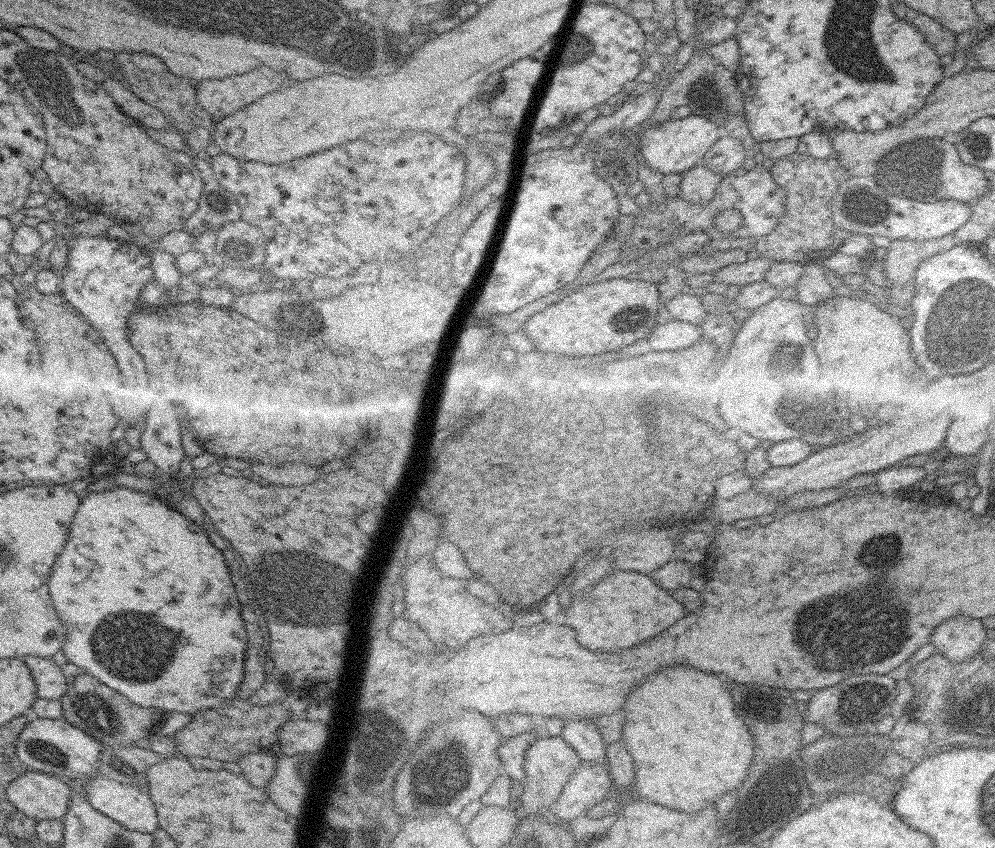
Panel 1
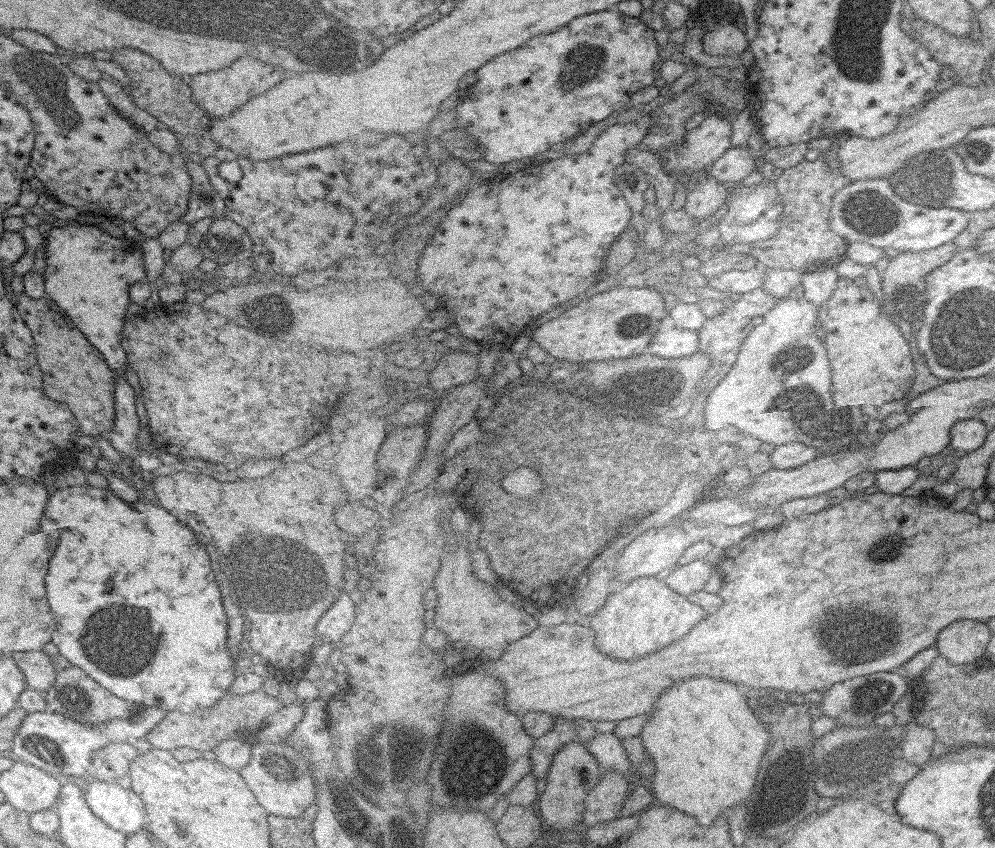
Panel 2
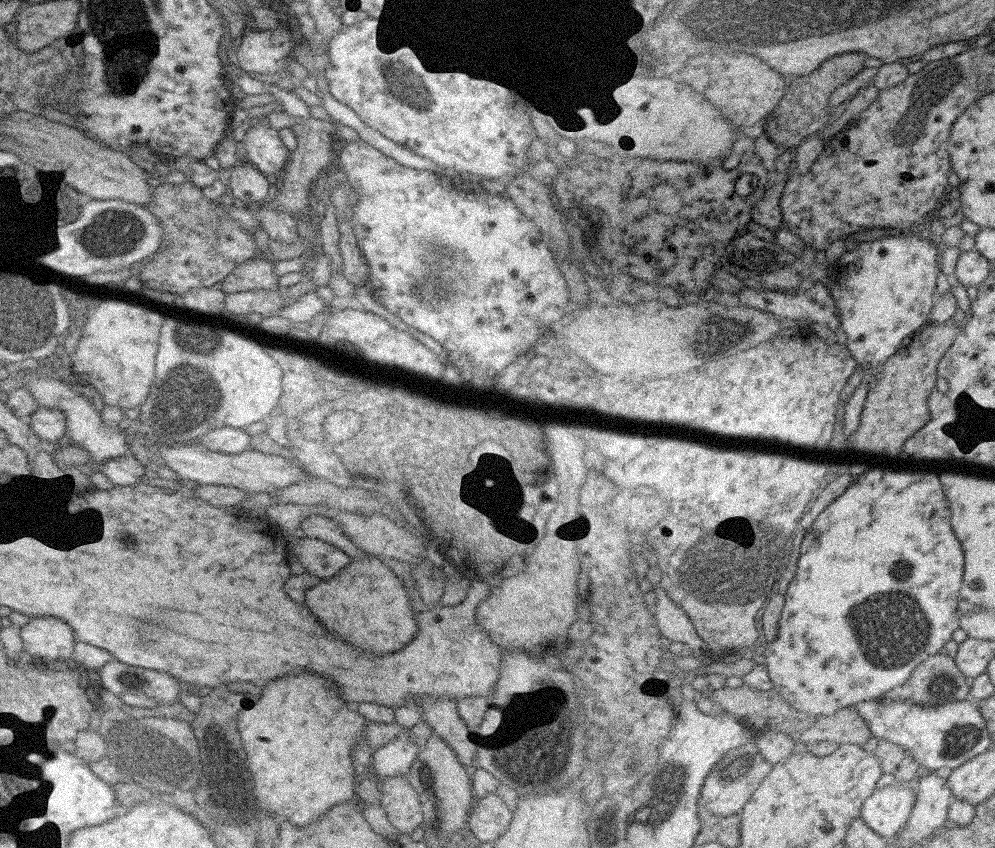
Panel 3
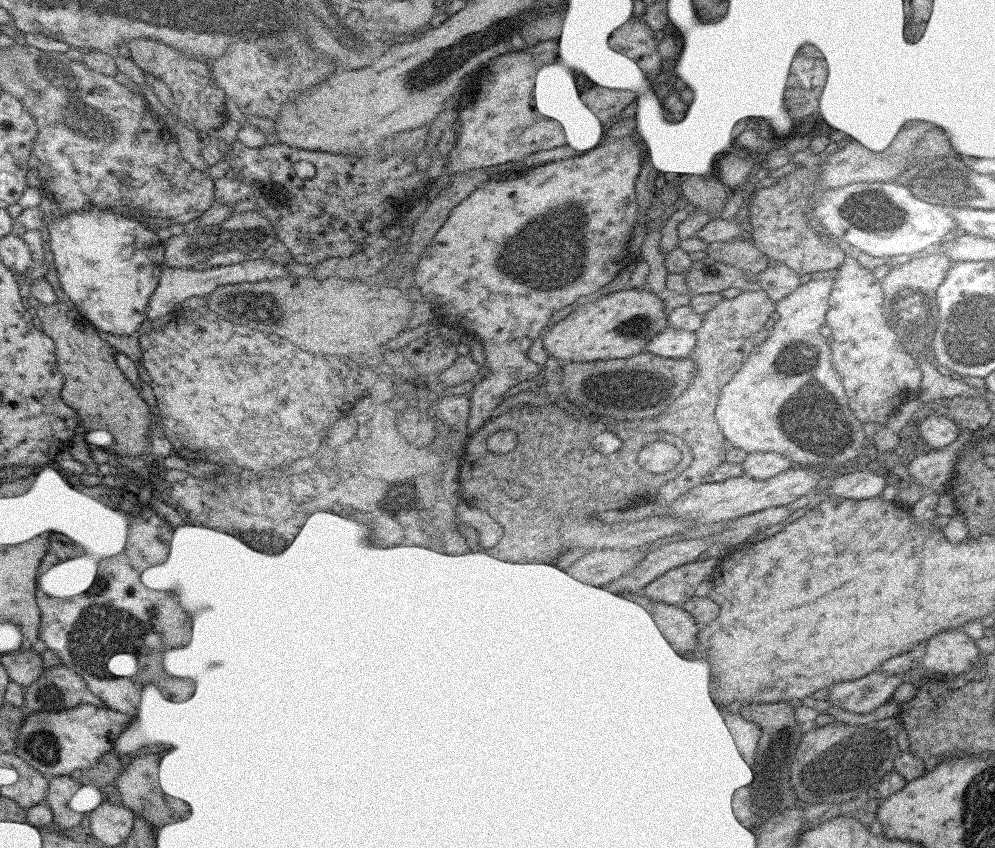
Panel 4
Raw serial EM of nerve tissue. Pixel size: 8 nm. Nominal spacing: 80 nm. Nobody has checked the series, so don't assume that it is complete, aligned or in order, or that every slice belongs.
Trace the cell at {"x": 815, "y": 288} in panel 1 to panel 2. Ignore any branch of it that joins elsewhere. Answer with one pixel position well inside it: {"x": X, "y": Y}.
{"x": 819, "y": 286}

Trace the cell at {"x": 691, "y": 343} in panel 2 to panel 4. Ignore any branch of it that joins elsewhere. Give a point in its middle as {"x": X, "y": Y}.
{"x": 675, "y": 343}

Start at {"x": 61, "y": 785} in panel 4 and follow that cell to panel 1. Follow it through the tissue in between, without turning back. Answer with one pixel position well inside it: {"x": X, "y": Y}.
{"x": 92, "y": 840}

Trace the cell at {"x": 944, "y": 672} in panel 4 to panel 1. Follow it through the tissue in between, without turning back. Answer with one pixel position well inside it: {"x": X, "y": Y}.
{"x": 964, "y": 637}

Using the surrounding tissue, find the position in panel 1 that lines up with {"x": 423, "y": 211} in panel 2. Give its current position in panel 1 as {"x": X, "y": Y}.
{"x": 446, "y": 215}

